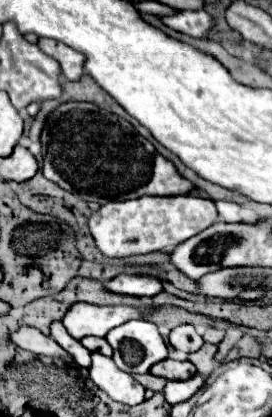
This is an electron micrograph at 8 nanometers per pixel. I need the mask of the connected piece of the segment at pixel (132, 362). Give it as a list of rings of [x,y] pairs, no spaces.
[[[132,319],[114,327],[106,341],[114,349],[114,363],[126,373],[148,373],[150,367],[168,357],[158,327],[146,319]]]

